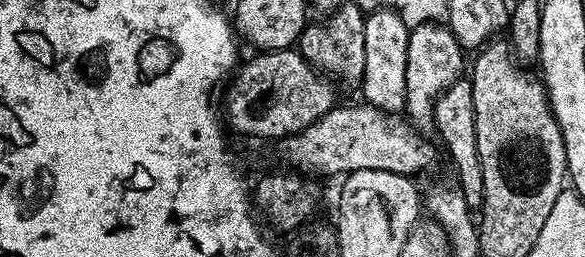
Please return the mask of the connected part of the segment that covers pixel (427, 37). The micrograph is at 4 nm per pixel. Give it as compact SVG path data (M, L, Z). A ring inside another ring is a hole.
M426 21L423 25L419 25L411 29L409 35L409 63L405 63L405 83L407 84L407 103L405 106L406 116L412 125L420 131L427 131L434 126L435 123L435 100L445 92L454 81L460 80L465 73L465 65L463 69L463 56L465 50L459 44L459 40L451 34L446 24L438 21Z

